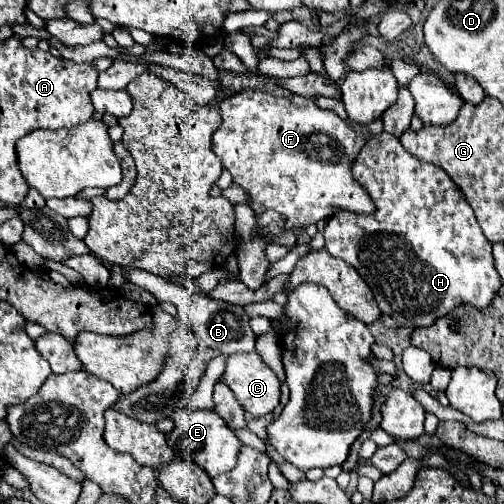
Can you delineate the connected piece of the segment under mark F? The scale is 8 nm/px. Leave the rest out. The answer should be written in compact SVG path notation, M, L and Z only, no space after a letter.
M245 90L225 98L221 104L223 124L213 134L213 152L223 162L223 168L231 172L233 182L243 186L251 194L255 208L259 206L277 210L287 218L285 230L295 226L317 224L323 218L333 216L337 210L351 210L357 214L371 214L373 202L367 192L351 178L351 160L359 154L365 138L355 134L333 110L319 108L313 100L293 96L275 98L271 94Z

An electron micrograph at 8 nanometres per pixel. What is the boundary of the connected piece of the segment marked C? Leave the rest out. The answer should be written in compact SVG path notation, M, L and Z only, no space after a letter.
M259 352L231 354L223 382L229 386L245 412L265 416L279 404L279 378L269 364L263 362Z

